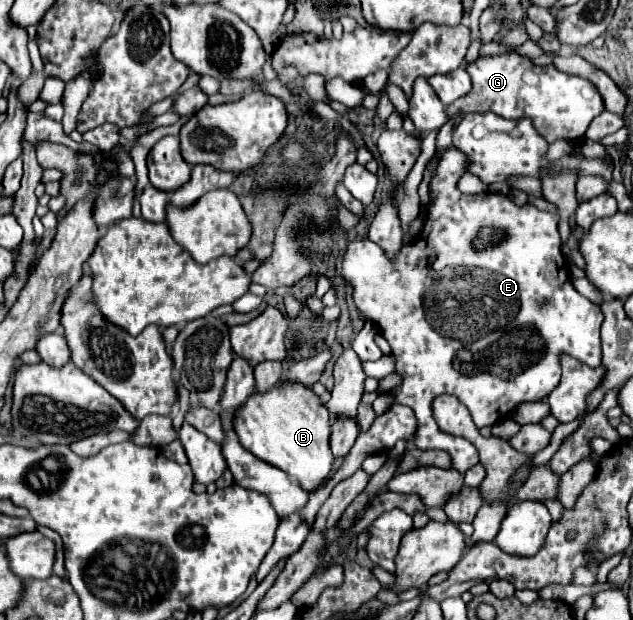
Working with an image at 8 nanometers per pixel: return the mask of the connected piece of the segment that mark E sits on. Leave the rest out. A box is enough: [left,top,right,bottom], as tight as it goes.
[342,144,604,474]

